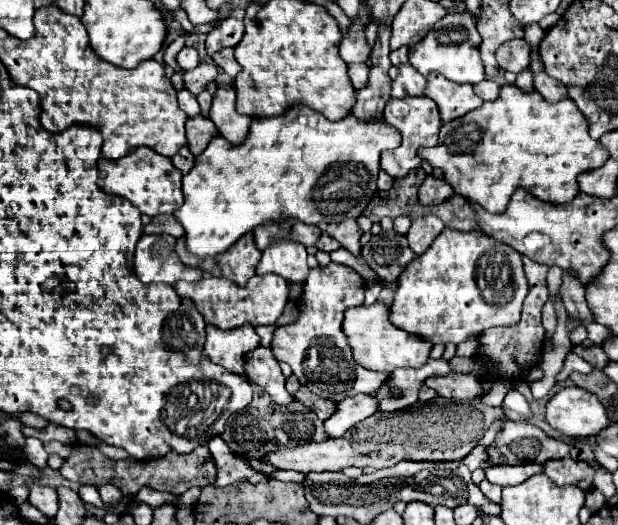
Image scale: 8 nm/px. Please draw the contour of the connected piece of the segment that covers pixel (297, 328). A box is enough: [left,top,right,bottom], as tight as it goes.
[271,263,389,403]

